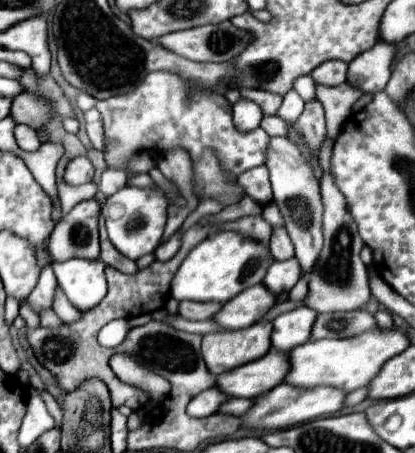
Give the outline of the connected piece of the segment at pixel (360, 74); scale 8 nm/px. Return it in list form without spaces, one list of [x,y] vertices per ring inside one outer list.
[[[377,42],[369,52],[357,56],[349,62],[347,84],[359,88],[361,92],[381,92],[389,80],[391,60],[395,56],[395,46],[387,42]]]

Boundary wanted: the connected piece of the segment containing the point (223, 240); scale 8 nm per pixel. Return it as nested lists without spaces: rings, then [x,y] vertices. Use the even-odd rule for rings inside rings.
[[[219,232],[209,238],[205,238],[201,244],[197,244],[189,256],[179,266],[169,296],[175,300],[195,300],[195,302],[227,302],[245,288],[251,288],[255,284],[261,284],[269,264],[273,262],[271,252],[237,234],[237,232]]]

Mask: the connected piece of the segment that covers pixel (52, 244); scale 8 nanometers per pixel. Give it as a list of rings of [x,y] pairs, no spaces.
[[[85,200],[61,218],[49,238],[49,252],[53,262],[65,262],[71,258],[99,258],[99,210],[101,204],[97,200]]]

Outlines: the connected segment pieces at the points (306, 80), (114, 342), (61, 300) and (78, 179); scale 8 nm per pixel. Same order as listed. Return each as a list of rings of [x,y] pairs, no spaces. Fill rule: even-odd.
[[[309,74],[297,78],[295,84],[293,84],[293,88],[301,94],[303,100],[311,100],[311,98],[315,98],[315,82],[313,82],[313,78],[311,78]]]
[[[113,320],[109,324],[105,324],[99,334],[97,334],[97,342],[103,348],[115,348],[121,344],[121,340],[127,336],[129,328],[127,328],[127,320]]]
[[[57,288],[57,296],[55,296],[55,306],[53,306],[55,314],[65,322],[65,324],[71,324],[71,322],[77,322],[81,320],[81,312],[77,312],[67,300],[65,300],[65,294],[61,294],[61,290]]]
[[[77,156],[69,162],[67,172],[65,172],[65,182],[69,184],[85,184],[85,182],[93,182],[95,170],[93,164],[87,156]]]

